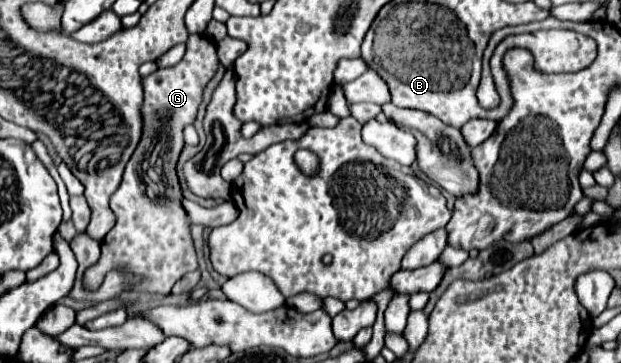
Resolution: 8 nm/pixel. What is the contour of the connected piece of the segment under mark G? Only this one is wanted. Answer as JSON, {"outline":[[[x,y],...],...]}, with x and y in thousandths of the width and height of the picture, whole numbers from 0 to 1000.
{"outline":[[[306,94],[300,154],[293,160],[290,176],[283,176],[277,187],[258,187],[229,220],[229,237],[232,237],[232,287],[225,303],[229,309],[229,375],[225,375],[225,391],[209,435],[209,446],[203,452],[193,518],[180,534],[177,573],[187,590],[187,623],[161,667],[164,705],[161,705],[158,727],[138,744],[138,760],[135,760],[138,793],[155,799],[164,782],[171,749],[193,744],[193,749],[206,749],[213,760],[232,766],[209,804],[274,810],[277,788],[296,755],[319,738],[316,694],[312,694],[312,672],[309,672],[309,645],[306,645],[306,612],[303,612],[300,579],[293,567],[296,540],[293,540],[290,496],[283,479],[283,452],[287,452],[290,419],[296,408],[296,369],[293,369],[296,347],[312,342],[316,314],[319,314],[319,292],[322,292],[325,259],[329,259],[325,248],[345,215],[345,204],[351,198],[351,182],[354,182],[354,171],[348,154],[345,116],[335,110],[335,99],[329,99],[329,94]]]}

